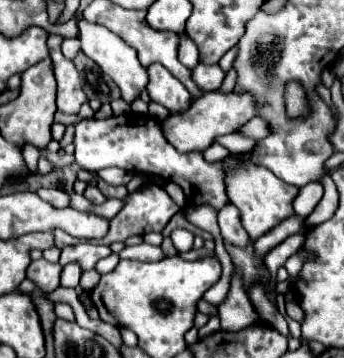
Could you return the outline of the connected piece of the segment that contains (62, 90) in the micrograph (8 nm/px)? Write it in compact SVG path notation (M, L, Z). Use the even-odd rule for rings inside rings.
M49 35L49 51L53 59L53 71L57 79L57 109L67 115L75 115L83 103L87 103L87 95L79 85L79 73L73 61L65 59L61 53L61 35Z

